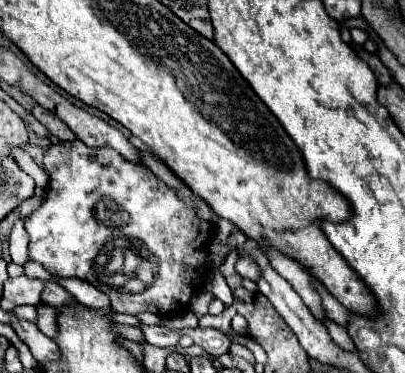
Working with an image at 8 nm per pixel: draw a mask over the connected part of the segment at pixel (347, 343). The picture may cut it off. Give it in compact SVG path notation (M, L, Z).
M329 317L323 319L323 325L327 327L327 331L329 331L329 335L331 335L331 339L333 339L333 343L335 343L337 347L341 347L341 349L345 349L345 351L357 351L353 339L349 337L349 333L347 333L347 329L345 329L343 325L337 325L337 323L331 321Z

